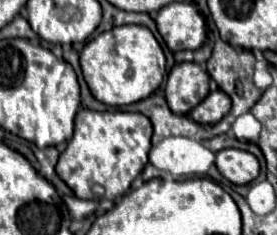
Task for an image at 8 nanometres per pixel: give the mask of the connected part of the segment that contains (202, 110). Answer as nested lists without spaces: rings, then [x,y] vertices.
[[[215,89],[211,91],[193,111],[191,111],[191,117],[197,121],[197,123],[217,123],[221,117],[225,117],[231,109],[231,99],[225,91],[221,89]]]

